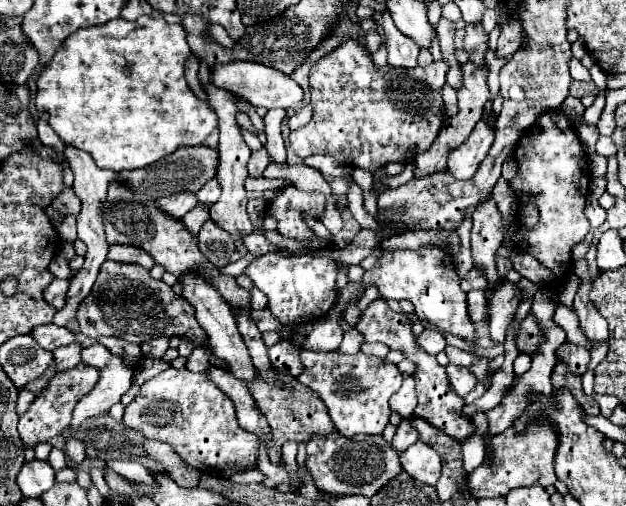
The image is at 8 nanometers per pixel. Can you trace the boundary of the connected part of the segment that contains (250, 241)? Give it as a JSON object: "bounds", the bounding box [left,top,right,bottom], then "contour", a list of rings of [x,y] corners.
{"bounds":[243,232,277,256],"contour":[[[251,232],[251,234],[245,234],[243,236],[243,244],[245,244],[245,248],[251,252],[251,254],[255,254],[255,256],[261,256],[261,254],[267,254],[267,252],[275,252],[277,248],[275,246],[271,246],[261,234],[257,234],[257,232]]]}

